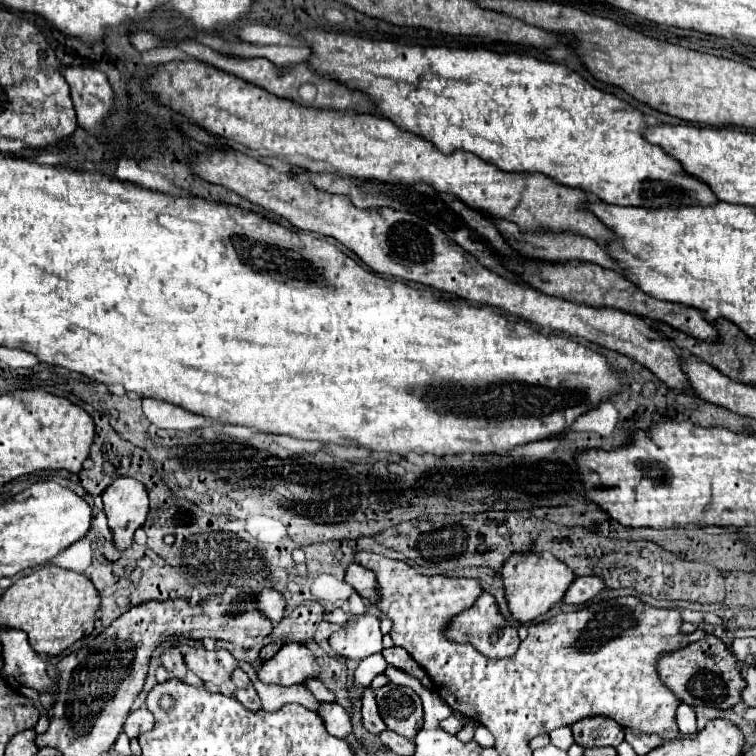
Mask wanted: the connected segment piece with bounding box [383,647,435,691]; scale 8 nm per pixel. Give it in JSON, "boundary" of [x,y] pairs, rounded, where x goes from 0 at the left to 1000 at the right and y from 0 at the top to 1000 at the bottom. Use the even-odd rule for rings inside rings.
{"boundary":[[[533,856],[509,858],[507,866],[509,866],[509,874],[512,874],[515,880],[520,880],[520,882],[525,882],[525,885],[541,890],[544,896],[554,898],[565,911],[570,911],[570,914],[575,911],[575,909],[573,909],[573,901],[567,901],[567,893],[562,893],[560,882],[554,882],[554,880],[546,874],[546,869],[544,869]]]}

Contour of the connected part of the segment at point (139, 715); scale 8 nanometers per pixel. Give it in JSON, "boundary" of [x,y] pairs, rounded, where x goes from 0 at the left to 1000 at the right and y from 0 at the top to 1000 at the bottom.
{"boundary":[[[187,935],[176,943],[171,943],[165,959],[163,959],[163,967],[171,972],[171,975],[184,975],[187,970],[192,967],[200,967],[202,964],[202,946],[197,938]]]}

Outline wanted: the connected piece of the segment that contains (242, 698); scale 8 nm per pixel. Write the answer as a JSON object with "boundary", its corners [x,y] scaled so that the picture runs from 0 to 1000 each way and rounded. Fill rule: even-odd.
{"boundary":[[[329,906],[327,911],[313,911],[313,914],[308,917],[308,922],[313,922],[316,930],[319,930],[321,935],[327,935],[329,940],[345,940],[345,925],[343,925],[340,914],[335,911],[335,906]]]}

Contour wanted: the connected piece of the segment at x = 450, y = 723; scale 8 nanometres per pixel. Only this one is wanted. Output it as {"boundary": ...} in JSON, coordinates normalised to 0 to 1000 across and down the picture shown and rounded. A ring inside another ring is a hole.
{"boundary":[[[599,943],[582,956],[583,963],[597,972],[604,972],[612,964],[612,959],[615,959],[615,948],[607,943]]]}

